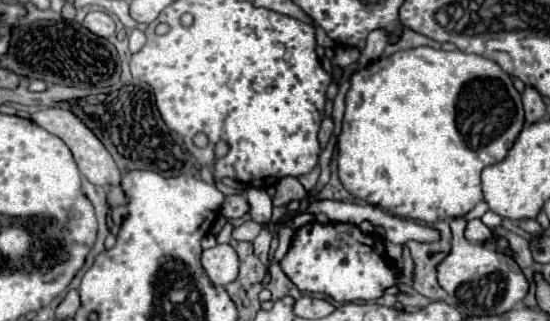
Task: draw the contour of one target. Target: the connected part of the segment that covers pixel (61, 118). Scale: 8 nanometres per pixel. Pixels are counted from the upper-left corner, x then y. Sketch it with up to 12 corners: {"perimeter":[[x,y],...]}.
{"perimeter":[[45,108],[31,120],[71,148],[97,186],[121,182],[101,140],[73,112]]}

